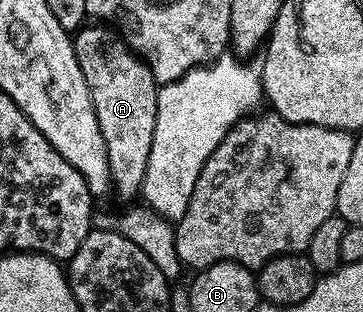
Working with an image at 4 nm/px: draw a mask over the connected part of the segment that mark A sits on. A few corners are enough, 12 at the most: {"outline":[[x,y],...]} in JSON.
{"outline":[[110,25],[74,35],[114,193],[143,189],[159,91]]}

